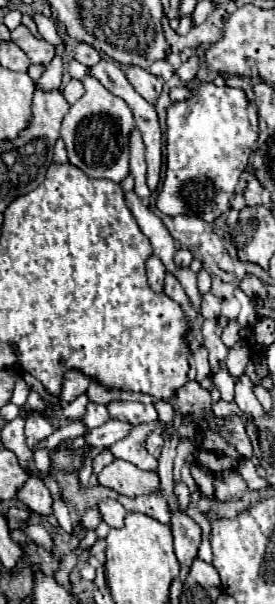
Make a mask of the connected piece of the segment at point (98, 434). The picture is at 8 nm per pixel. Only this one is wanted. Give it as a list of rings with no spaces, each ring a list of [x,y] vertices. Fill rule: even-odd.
[[[109,419],[105,425],[101,427],[95,427],[95,429],[89,429],[85,433],[85,445],[87,447],[111,447],[117,439],[123,439],[133,427],[127,425],[127,423],[121,423],[121,421],[115,421],[115,419]]]

